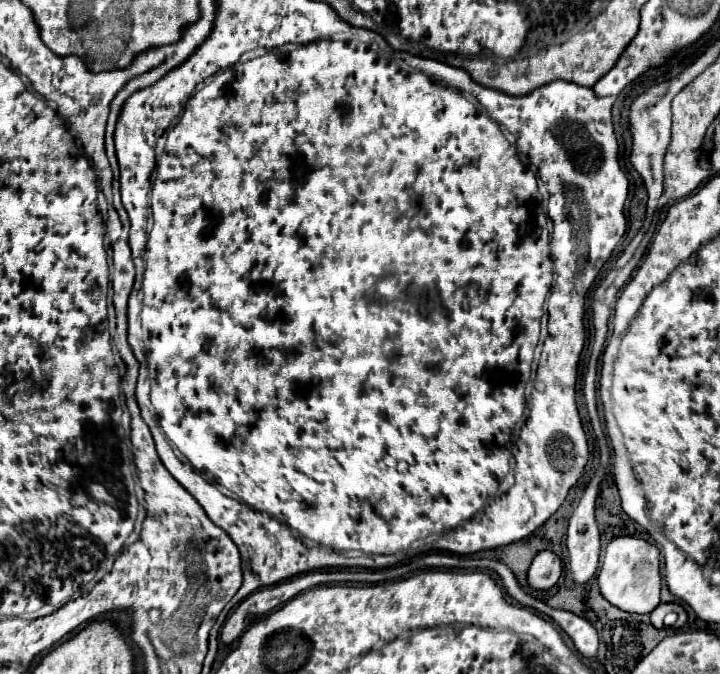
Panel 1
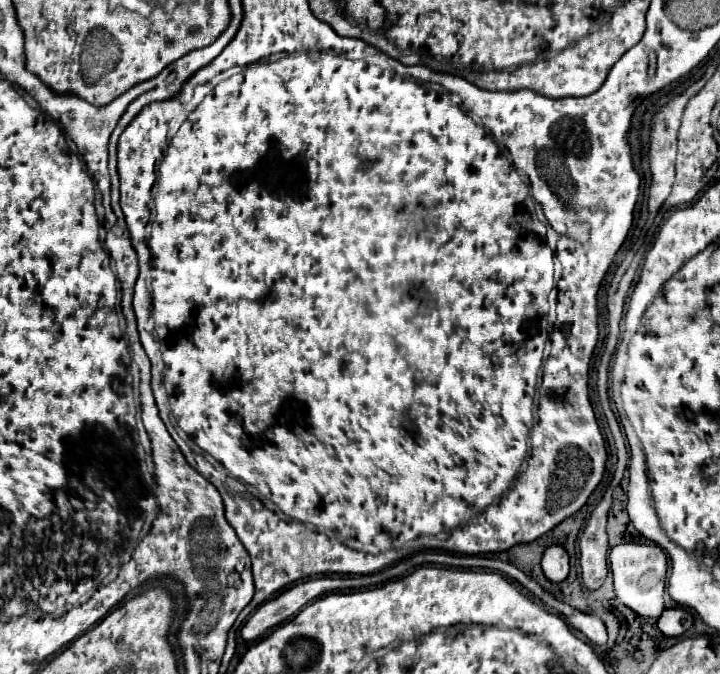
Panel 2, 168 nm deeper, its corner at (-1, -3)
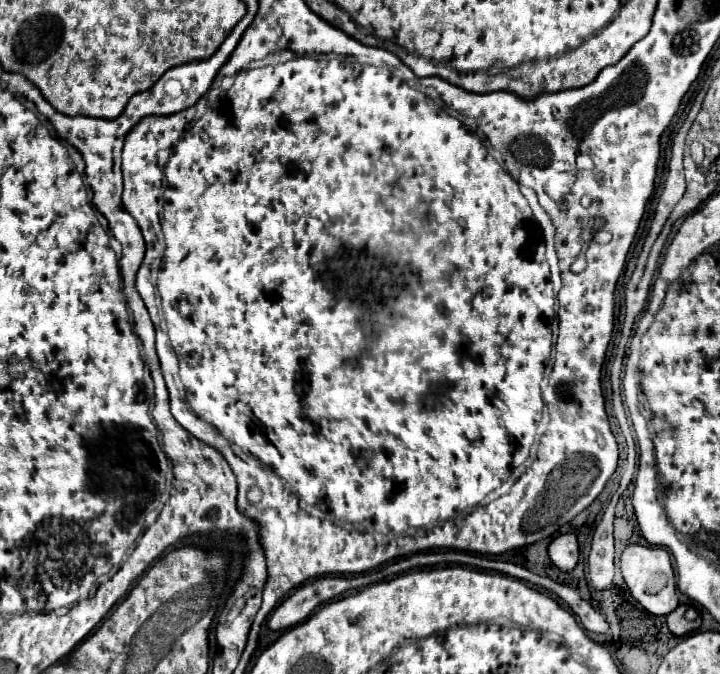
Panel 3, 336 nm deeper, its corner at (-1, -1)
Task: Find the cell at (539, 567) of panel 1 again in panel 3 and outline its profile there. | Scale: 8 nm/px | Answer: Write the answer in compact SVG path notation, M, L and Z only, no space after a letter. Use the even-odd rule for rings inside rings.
M561 534L549 544L549 558L553 566L563 572L571 572L579 560L579 544L575 534Z

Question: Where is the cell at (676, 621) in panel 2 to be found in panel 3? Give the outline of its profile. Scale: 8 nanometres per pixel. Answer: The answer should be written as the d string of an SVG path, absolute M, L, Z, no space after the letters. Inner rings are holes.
M677 606L669 616L667 616L667 626L669 630L675 634L675 636L685 636L693 630L699 628L701 624L701 618L695 618L695 620L687 620L685 618L685 612L687 612L687 606Z

